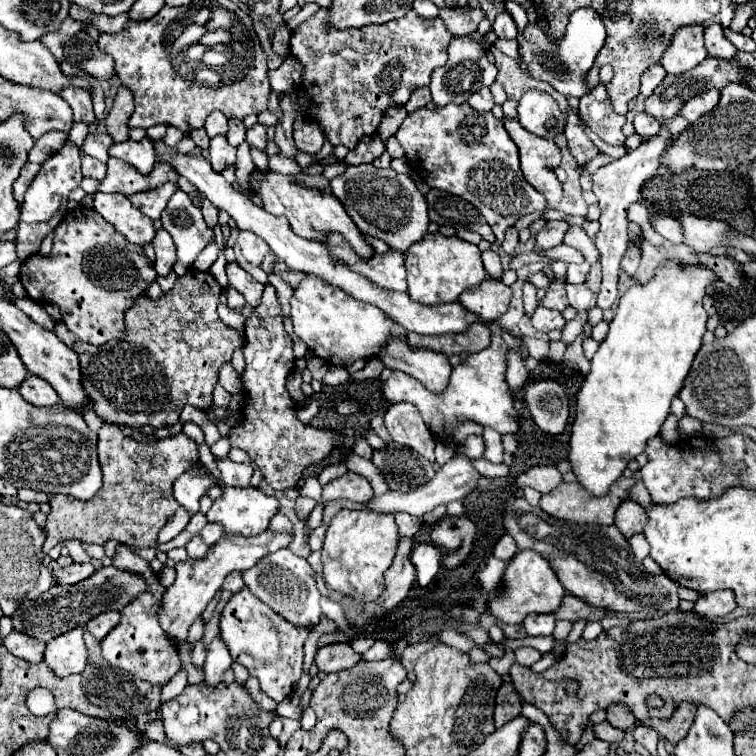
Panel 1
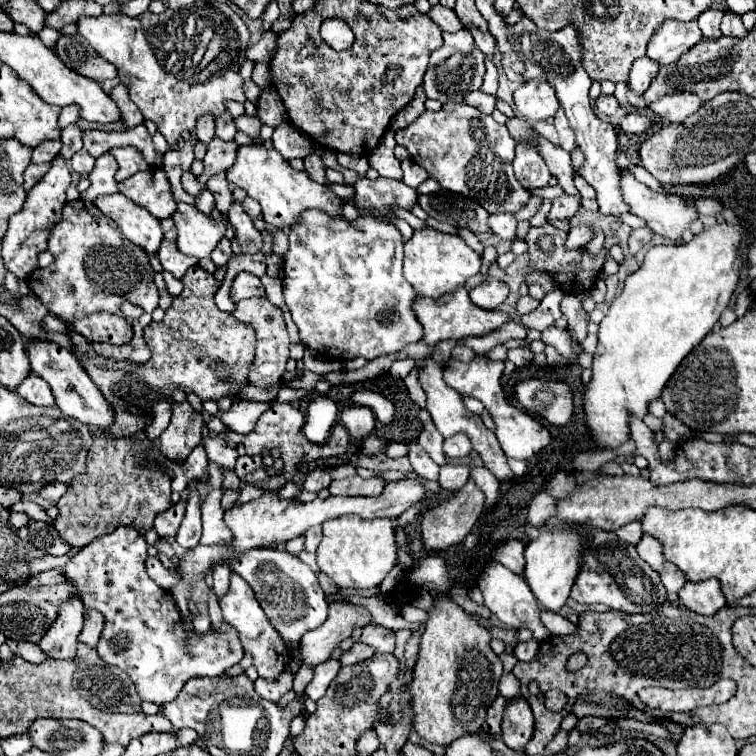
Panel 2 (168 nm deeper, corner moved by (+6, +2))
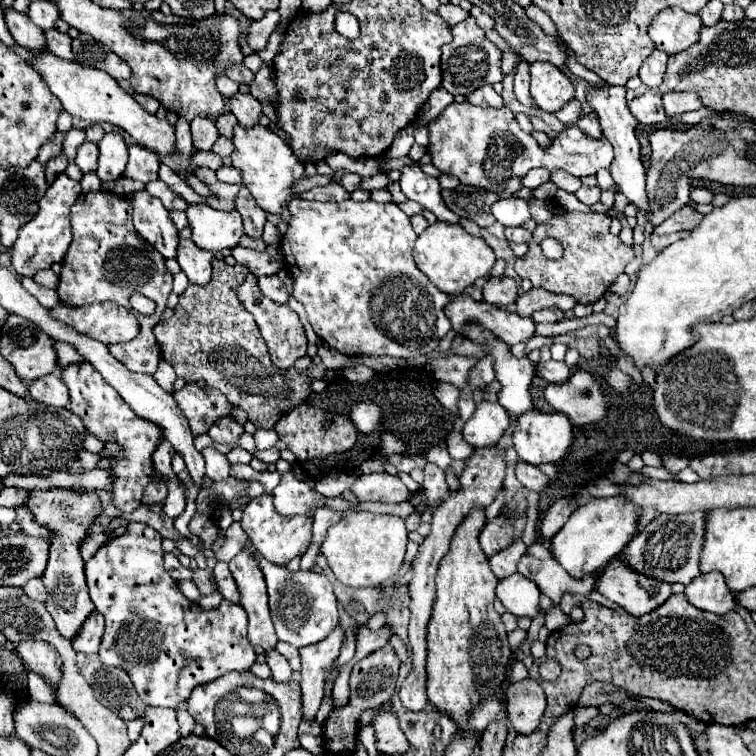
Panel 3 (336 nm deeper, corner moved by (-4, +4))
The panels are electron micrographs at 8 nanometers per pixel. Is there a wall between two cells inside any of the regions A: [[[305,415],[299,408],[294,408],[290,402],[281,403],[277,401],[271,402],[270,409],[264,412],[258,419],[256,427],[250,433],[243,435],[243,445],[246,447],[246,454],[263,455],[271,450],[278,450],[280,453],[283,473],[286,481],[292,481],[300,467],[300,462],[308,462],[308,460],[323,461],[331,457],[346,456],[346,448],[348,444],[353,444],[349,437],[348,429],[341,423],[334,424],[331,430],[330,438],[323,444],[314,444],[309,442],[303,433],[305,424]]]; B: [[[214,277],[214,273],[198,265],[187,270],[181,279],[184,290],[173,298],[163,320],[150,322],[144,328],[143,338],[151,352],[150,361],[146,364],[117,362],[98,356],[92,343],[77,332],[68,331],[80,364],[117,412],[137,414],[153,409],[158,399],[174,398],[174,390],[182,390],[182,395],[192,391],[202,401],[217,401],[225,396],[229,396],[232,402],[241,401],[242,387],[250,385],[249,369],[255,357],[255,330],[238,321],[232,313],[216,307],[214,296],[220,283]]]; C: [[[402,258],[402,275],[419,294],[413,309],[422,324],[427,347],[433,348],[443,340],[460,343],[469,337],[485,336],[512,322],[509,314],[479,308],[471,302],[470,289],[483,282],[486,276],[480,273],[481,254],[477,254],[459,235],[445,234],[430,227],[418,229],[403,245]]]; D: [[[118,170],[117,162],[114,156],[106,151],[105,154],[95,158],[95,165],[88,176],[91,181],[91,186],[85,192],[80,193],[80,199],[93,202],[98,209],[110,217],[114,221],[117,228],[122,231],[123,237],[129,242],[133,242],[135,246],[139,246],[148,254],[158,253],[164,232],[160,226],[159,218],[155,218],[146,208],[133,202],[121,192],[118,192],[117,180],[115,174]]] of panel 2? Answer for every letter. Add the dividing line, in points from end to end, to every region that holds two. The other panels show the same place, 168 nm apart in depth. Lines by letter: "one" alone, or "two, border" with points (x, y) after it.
A: one
B: one
C: two, border (479, 273), (475, 273), (456, 289), (439, 297), (419, 297)
D: two, border (117, 192), (101, 194), (92, 201)

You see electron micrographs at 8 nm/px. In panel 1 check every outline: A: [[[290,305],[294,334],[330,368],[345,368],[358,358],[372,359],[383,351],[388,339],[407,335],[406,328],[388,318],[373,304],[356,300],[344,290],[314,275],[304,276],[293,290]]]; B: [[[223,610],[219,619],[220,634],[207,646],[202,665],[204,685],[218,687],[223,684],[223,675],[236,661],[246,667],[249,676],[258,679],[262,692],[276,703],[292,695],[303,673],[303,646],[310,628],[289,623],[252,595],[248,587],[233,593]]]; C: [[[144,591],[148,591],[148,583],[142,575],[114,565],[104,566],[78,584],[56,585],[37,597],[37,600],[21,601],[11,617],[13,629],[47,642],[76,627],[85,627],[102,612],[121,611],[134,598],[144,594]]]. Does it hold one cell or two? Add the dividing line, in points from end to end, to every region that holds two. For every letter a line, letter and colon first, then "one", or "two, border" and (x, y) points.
A: one
B: two, border (219, 634), (229, 655), (234, 660)
C: one

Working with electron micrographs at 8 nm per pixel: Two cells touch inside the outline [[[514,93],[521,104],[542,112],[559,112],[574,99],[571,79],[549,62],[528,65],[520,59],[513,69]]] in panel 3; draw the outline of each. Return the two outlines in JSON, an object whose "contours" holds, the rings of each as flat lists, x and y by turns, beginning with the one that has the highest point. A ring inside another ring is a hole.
{"contours":[[[520,59,515,64,513,69,514,93,521,104,536,108,536,103,533,103,532,97,529,95,529,65,526,60]],[[549,62,529,65,529,95,542,112,559,112,574,99,571,79]]]}

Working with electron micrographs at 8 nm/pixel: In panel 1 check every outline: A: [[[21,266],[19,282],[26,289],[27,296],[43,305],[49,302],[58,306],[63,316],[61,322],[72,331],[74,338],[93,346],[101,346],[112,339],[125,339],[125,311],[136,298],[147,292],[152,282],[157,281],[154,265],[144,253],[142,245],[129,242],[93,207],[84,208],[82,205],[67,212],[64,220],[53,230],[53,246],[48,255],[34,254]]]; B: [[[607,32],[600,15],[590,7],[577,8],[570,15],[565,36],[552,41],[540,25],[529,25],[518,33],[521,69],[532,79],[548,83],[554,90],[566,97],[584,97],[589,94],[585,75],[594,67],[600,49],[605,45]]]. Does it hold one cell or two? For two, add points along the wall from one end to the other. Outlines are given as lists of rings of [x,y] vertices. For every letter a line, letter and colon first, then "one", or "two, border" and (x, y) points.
A: one
B: one

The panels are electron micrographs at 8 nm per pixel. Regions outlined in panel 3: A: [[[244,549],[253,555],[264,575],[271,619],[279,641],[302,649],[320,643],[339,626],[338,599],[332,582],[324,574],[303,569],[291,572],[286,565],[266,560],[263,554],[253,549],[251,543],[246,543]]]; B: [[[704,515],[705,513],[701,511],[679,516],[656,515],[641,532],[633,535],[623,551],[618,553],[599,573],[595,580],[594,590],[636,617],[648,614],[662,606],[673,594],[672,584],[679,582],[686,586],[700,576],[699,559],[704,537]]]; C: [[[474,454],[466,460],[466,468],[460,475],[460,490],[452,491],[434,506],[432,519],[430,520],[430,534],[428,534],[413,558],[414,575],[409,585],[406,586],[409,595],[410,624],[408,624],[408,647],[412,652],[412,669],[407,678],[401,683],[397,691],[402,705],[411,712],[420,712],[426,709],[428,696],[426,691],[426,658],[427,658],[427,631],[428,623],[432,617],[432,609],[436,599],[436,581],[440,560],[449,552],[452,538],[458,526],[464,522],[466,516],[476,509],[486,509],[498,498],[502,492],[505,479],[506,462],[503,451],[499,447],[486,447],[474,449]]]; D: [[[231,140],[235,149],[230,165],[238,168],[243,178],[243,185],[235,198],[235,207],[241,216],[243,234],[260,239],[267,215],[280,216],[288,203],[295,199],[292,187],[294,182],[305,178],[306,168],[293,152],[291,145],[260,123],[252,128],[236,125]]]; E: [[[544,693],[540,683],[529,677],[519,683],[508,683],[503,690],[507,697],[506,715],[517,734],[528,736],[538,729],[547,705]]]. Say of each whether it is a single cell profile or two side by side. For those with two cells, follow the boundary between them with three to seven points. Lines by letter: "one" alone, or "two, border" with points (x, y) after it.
A: one
B: two, border (621, 553), (620, 556), (635, 569), (671, 584)
C: one
D: two, border (243, 184), (254, 199), (267, 214)
E: one

